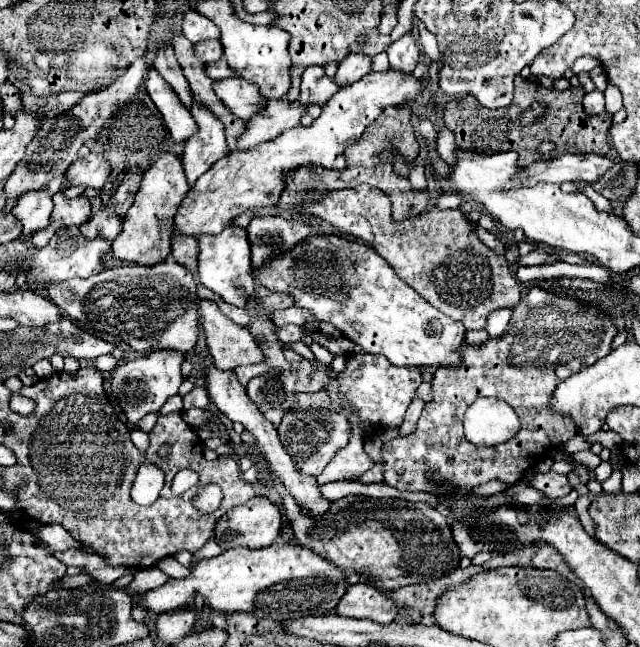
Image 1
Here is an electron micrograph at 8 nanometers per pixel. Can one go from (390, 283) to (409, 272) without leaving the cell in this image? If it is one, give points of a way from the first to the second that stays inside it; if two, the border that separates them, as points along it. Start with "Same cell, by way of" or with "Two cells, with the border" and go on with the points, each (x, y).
Two cells, with the border (381, 257), (406, 284), (410, 284), (423, 297)

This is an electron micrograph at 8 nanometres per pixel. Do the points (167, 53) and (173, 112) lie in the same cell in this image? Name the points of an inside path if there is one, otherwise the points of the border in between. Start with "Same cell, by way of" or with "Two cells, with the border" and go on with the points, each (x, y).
Two cells, with the border (153, 69), (170, 85), (170, 88), (176, 92), (182, 104), (190, 111)

